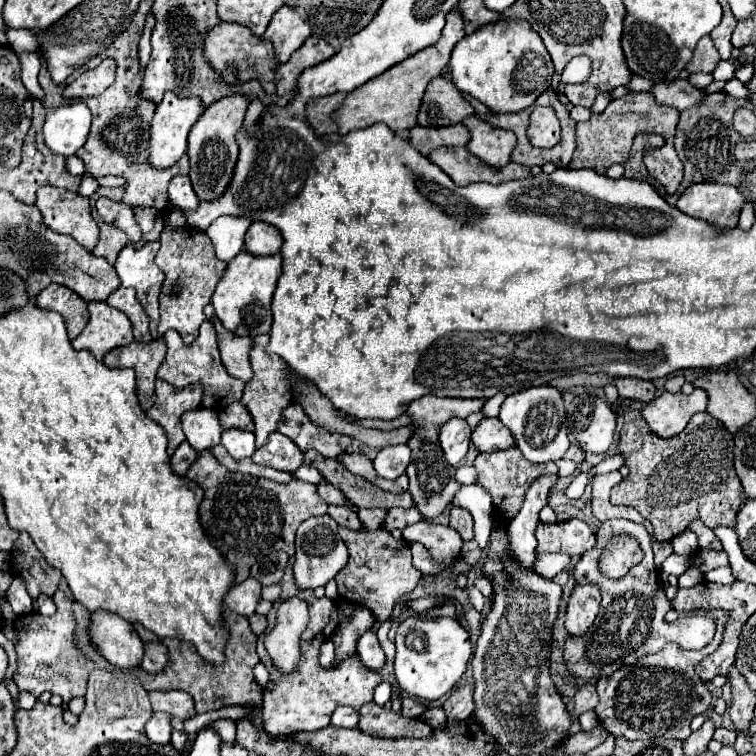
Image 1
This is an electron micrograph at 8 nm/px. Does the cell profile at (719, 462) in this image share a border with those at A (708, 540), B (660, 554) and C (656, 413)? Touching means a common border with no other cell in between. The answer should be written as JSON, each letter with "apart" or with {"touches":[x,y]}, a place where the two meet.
{"A":{"touches":[702,520]},"B":{"touches":[660,541]},"C":{"touches":[672,435]}}

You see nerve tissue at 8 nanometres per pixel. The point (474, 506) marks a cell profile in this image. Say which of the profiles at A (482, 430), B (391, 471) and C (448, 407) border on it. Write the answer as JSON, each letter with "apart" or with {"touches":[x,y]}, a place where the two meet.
{"A":"apart","B":"apart","C":{"touches":[454,495]}}

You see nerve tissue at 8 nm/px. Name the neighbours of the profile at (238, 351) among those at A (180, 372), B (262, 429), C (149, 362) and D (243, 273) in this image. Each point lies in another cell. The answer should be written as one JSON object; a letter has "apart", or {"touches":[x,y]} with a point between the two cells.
{"A":{"touches":[221,358]},"B":{"touches":[249,361]},"C":"apart","D":{"touches":[229,329]}}

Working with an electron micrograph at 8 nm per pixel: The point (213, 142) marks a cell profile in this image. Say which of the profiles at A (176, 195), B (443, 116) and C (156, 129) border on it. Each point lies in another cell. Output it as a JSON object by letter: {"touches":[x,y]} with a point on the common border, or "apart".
{"A":{"touches":[193,188]},"B":"apart","C":{"touches":[189,131]}}

